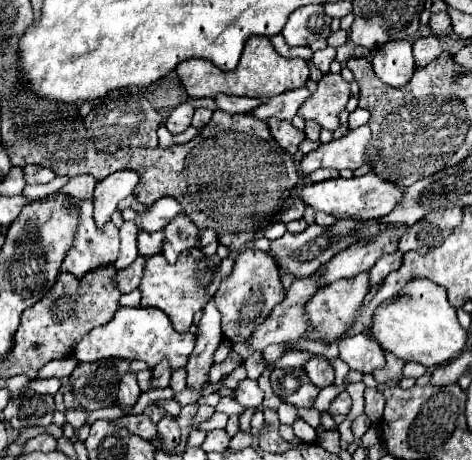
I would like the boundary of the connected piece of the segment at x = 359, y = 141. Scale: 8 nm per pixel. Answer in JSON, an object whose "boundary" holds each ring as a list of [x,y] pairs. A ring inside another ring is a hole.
{"boundary":[[[364,124],[356,130],[350,130],[348,136],[332,140],[330,144],[322,144],[318,150],[306,154],[300,162],[304,174],[312,174],[318,168],[334,168],[334,170],[356,170],[362,164],[370,164],[368,160],[368,144],[372,140],[370,126]]]}

